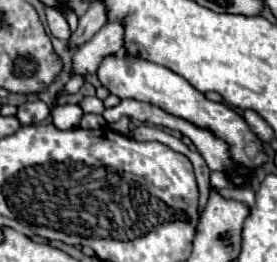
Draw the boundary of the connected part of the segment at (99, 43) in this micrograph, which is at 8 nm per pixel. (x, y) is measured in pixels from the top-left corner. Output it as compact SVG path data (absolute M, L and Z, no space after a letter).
M106 23L88 43L78 47L72 55L72 75L96 73L100 63L110 55L122 55L124 29L120 23Z

